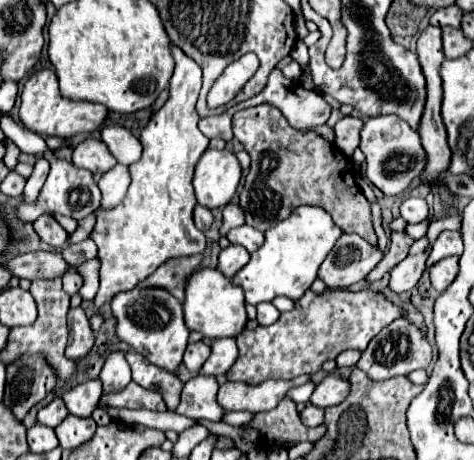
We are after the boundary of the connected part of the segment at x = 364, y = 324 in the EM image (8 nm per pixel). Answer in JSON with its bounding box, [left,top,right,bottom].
[225,288,405,384]

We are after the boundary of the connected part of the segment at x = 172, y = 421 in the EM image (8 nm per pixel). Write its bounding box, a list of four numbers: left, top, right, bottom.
[119,410,197,432]

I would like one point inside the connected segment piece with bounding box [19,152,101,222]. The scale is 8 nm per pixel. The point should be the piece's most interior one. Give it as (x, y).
(71, 191)

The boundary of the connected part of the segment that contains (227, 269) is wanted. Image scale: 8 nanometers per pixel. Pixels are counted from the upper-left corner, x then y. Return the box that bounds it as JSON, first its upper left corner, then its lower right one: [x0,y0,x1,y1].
[219,244,249,278]

